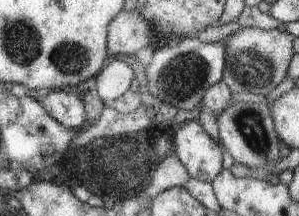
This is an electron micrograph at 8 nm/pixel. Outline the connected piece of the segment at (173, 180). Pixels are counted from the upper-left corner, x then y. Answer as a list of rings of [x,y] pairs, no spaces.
[[[169,153],[159,162],[153,177],[151,177],[149,187],[145,187],[145,191],[139,193],[136,199],[141,199],[141,197],[151,197],[153,199],[166,189],[183,187],[189,181],[189,178],[190,175],[187,169],[183,167],[181,160],[175,153]]]

